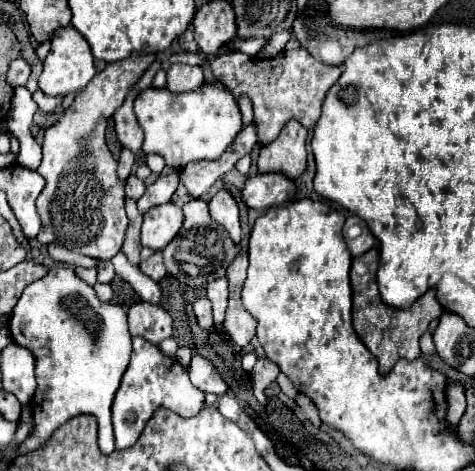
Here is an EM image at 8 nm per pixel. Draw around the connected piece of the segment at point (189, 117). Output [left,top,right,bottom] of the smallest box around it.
[134,82,242,170]

